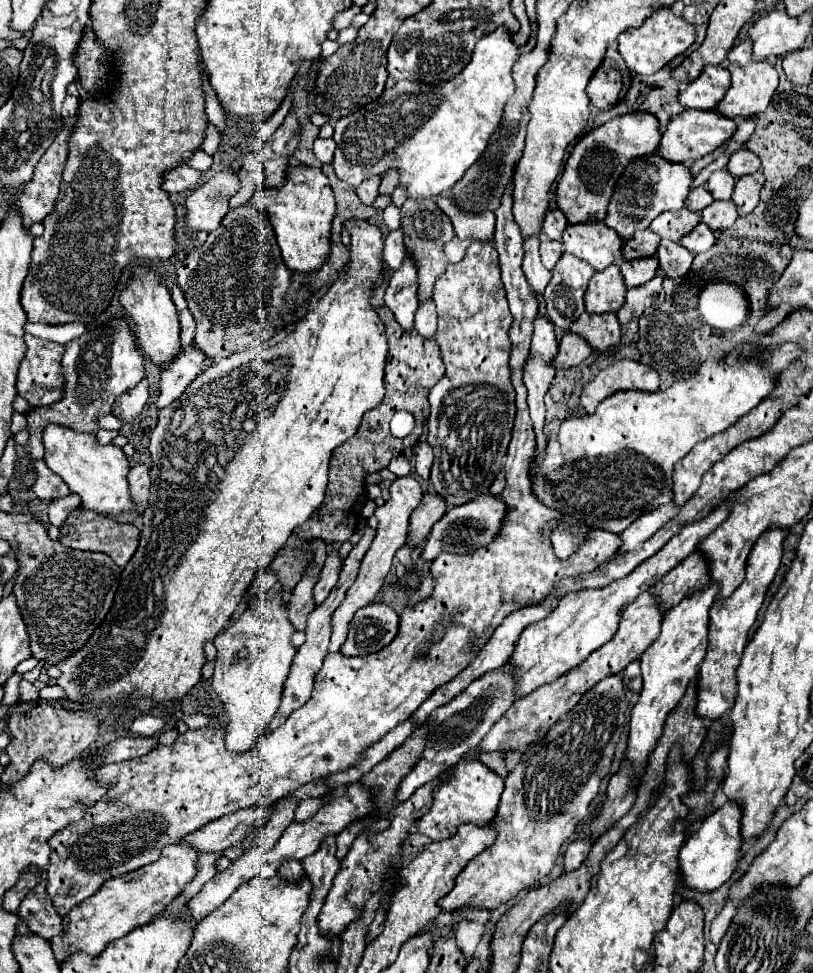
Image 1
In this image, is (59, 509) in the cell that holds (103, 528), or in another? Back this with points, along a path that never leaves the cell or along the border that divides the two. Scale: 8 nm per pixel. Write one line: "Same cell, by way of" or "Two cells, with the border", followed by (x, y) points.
Two cells, with the border (59, 529), (63, 526), (66, 518), (72, 513), (72, 510), (81, 505)

